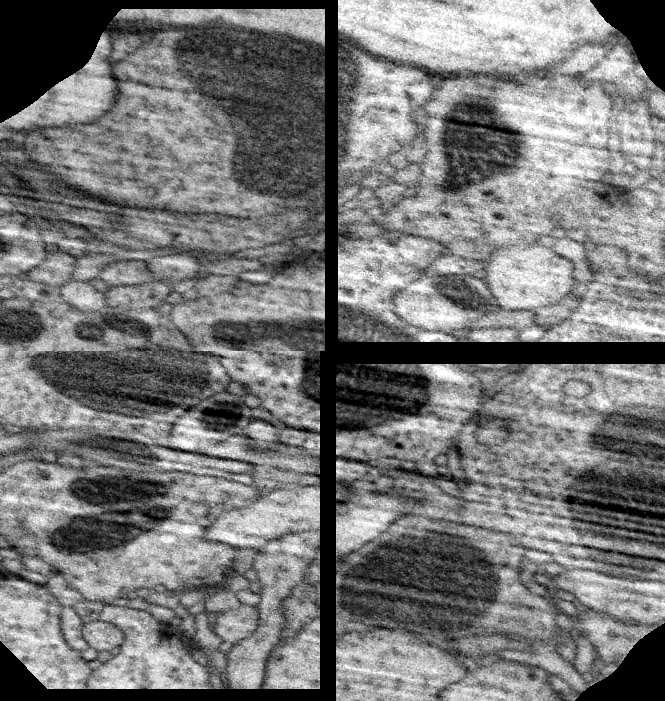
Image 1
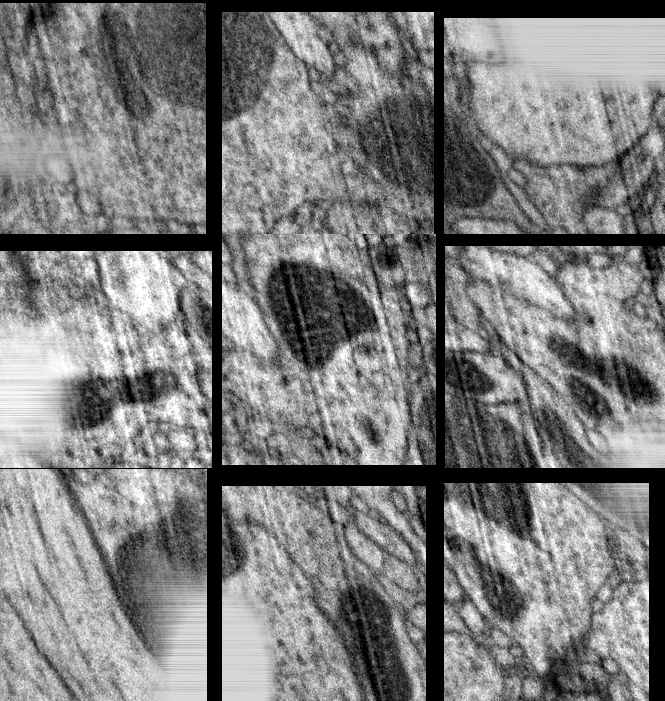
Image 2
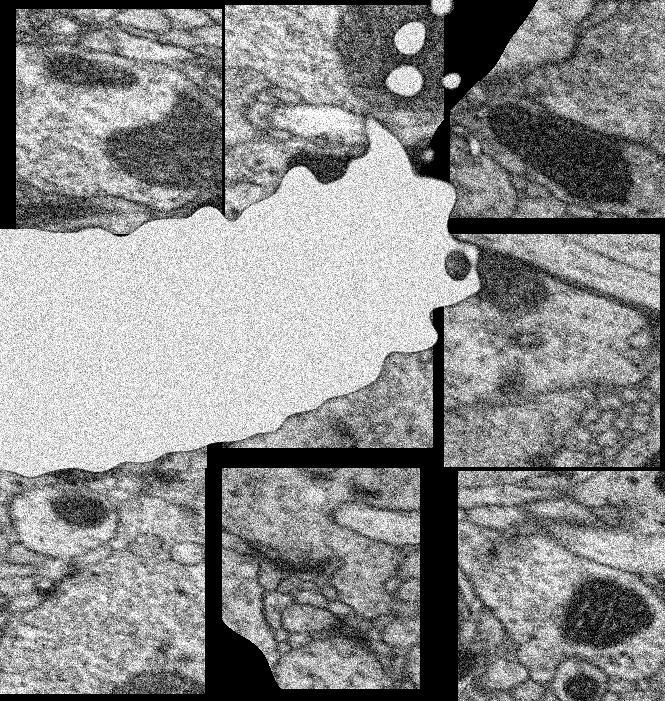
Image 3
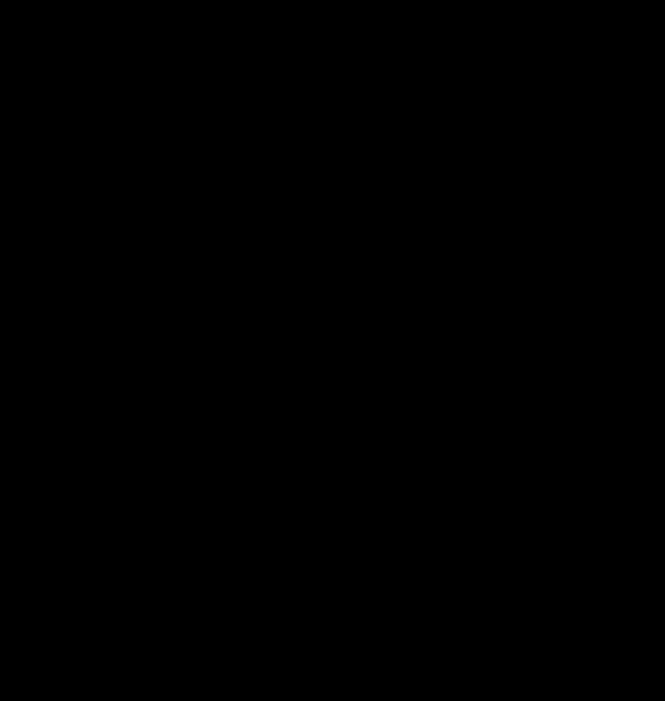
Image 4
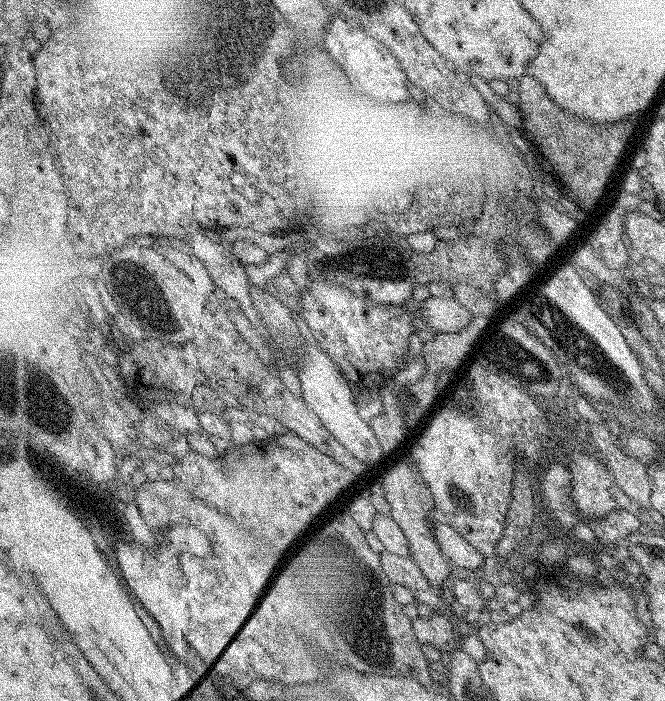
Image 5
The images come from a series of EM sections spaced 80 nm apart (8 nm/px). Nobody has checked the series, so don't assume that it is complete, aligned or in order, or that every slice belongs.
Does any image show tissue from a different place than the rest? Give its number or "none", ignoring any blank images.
none

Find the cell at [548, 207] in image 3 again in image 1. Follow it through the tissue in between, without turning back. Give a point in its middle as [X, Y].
[54, 270]

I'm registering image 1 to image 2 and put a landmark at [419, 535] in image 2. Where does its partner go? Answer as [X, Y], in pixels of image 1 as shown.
[133, 313]

